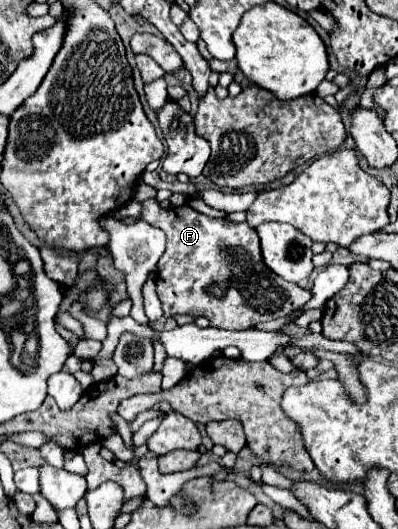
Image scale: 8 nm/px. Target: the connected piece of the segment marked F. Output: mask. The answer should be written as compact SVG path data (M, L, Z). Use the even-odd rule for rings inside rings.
M155 198L141 202L141 208L141 220L167 234L167 248L157 262L157 294L165 318L175 314L205 316L215 328L247 330L259 322L285 318L311 298L309 290L285 282L265 266L259 236L247 222L209 218L189 204L161 208Z

